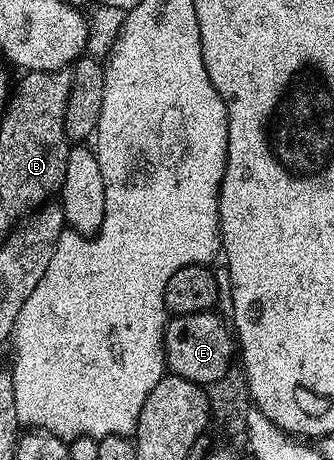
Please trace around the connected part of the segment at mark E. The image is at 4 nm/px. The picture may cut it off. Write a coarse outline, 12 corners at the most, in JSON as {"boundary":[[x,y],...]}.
{"boundary":[[217,312],[173,316],[165,368],[209,387],[234,359]]}

